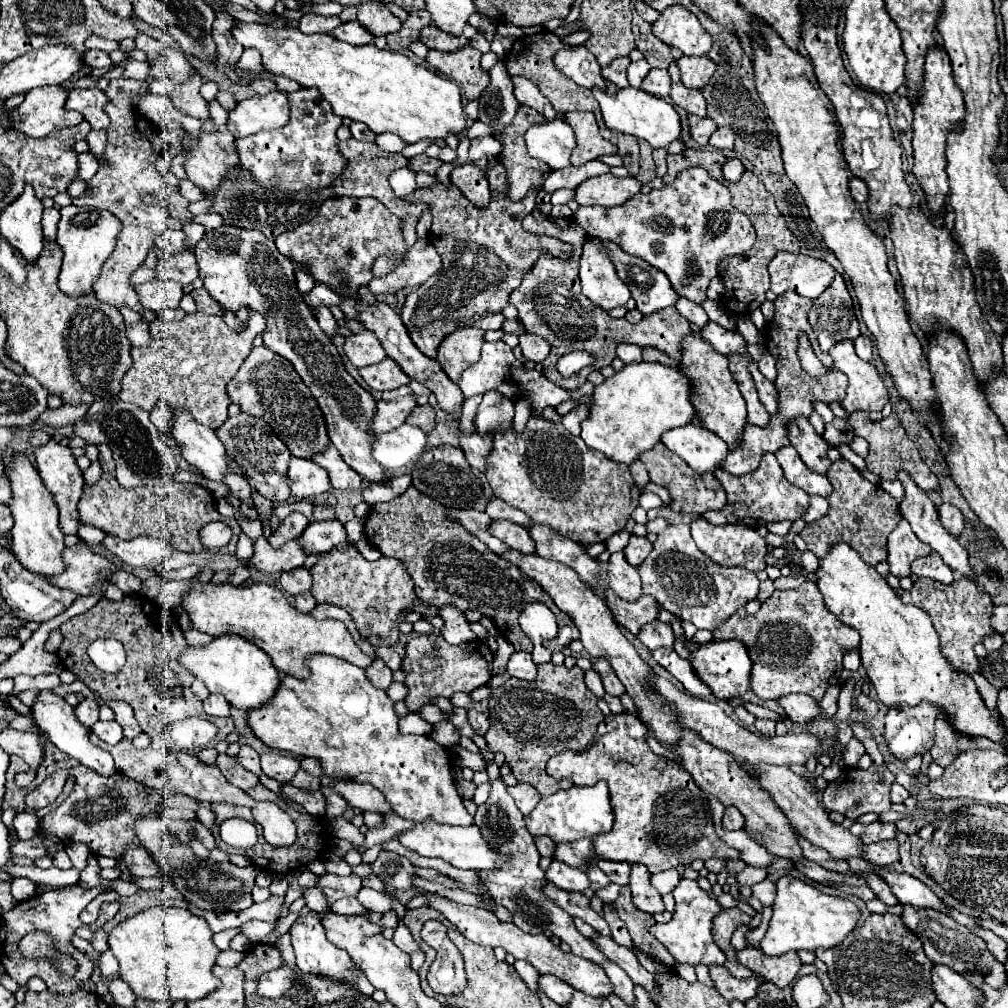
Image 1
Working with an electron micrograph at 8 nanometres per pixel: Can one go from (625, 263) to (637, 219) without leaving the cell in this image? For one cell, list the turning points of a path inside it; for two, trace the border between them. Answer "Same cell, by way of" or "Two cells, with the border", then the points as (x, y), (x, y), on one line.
Two cells, with the border (599, 239), (614, 242), (618, 247), (625, 250), (627, 254), (638, 256), (641, 260), (645, 260), (645, 262), (664, 272), (671, 286), (680, 297)

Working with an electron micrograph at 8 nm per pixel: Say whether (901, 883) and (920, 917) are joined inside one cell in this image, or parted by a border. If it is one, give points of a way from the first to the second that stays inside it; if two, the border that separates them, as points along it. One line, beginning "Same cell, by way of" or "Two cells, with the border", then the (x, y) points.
Two cells, with the border (905, 905), (912, 904), (915, 908), (932, 908), (938, 910), (939, 912), (945, 913), (946, 915), (949, 915)

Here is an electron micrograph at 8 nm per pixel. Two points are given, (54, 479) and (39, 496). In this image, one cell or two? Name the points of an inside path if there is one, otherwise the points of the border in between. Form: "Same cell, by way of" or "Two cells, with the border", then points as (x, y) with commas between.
Two cells, with the border (36, 466), (38, 475), (41, 475), (42, 483), (45, 483), (50, 495), (54, 496), (59, 511), (59, 524), (61, 530), (66, 535)

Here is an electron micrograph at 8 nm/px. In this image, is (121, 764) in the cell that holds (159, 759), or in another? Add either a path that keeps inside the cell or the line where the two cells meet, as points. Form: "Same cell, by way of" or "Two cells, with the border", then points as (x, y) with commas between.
Same cell, by way of (140, 755)

